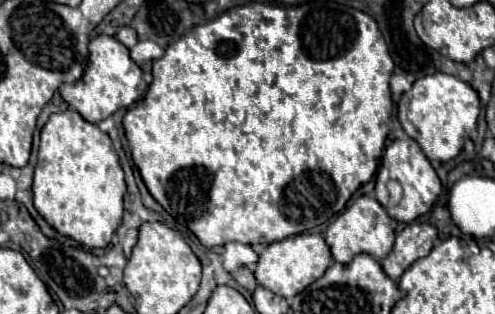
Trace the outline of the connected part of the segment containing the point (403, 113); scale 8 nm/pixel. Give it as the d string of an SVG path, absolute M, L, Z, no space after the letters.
M435 72L431 76L415 80L411 90L401 96L397 110L403 130L421 146L423 154L429 160L447 162L461 152L469 132L477 128L479 96L467 82L451 74Z

